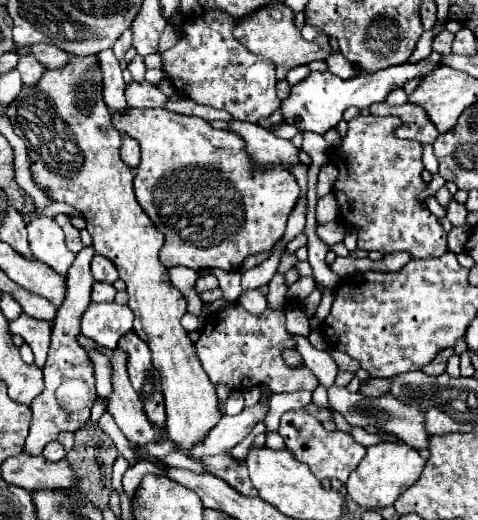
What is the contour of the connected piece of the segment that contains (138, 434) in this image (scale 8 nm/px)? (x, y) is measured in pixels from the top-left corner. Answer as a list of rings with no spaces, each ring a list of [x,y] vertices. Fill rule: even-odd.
[[[115,348],[109,362],[113,370],[113,392],[107,398],[107,410],[111,412],[115,424],[125,434],[125,438],[137,446],[147,442],[159,442],[165,432],[155,432],[155,428],[151,428],[151,424],[147,424],[147,418],[143,416],[143,404],[139,404],[139,396],[135,396],[135,390],[131,388],[127,376],[127,354]]]

